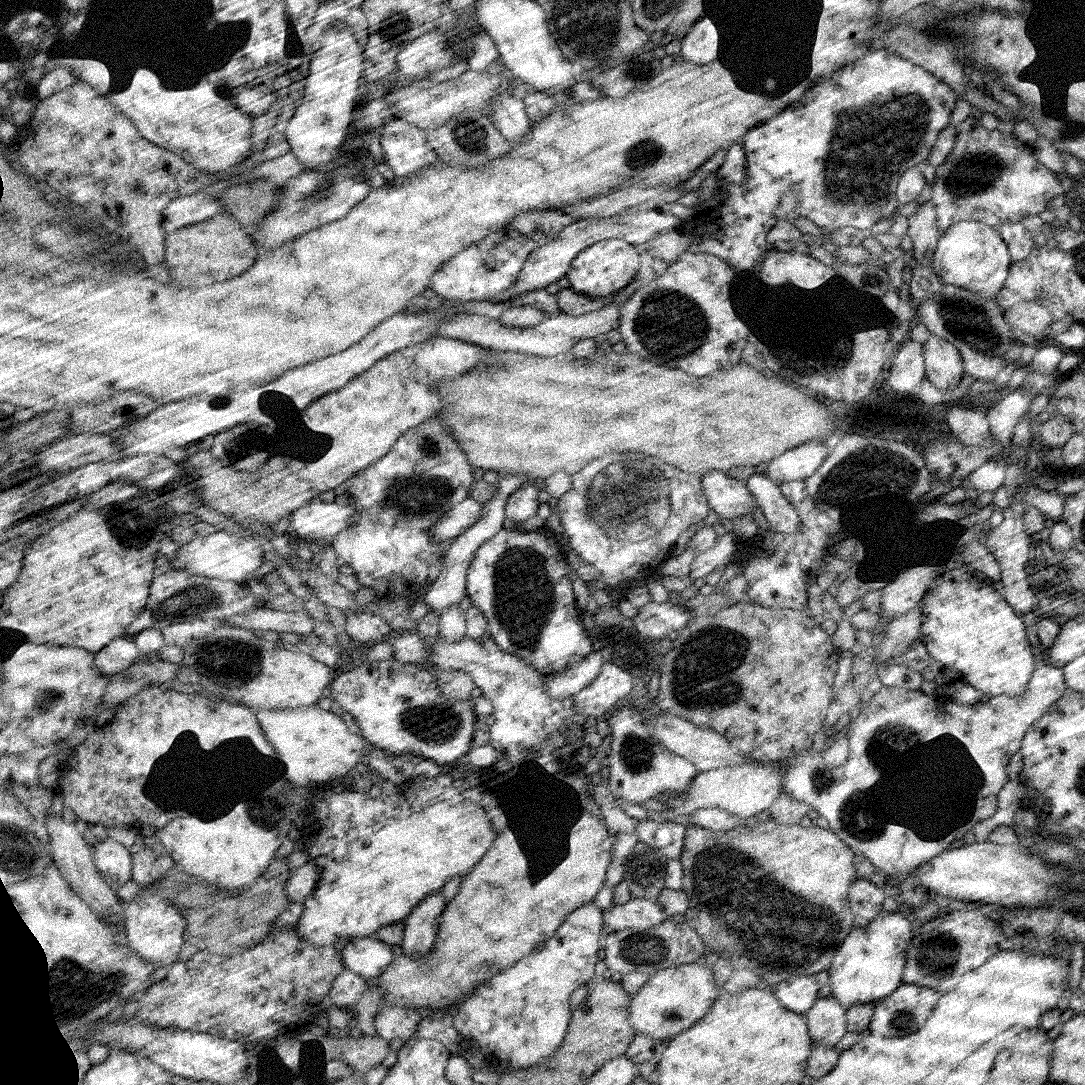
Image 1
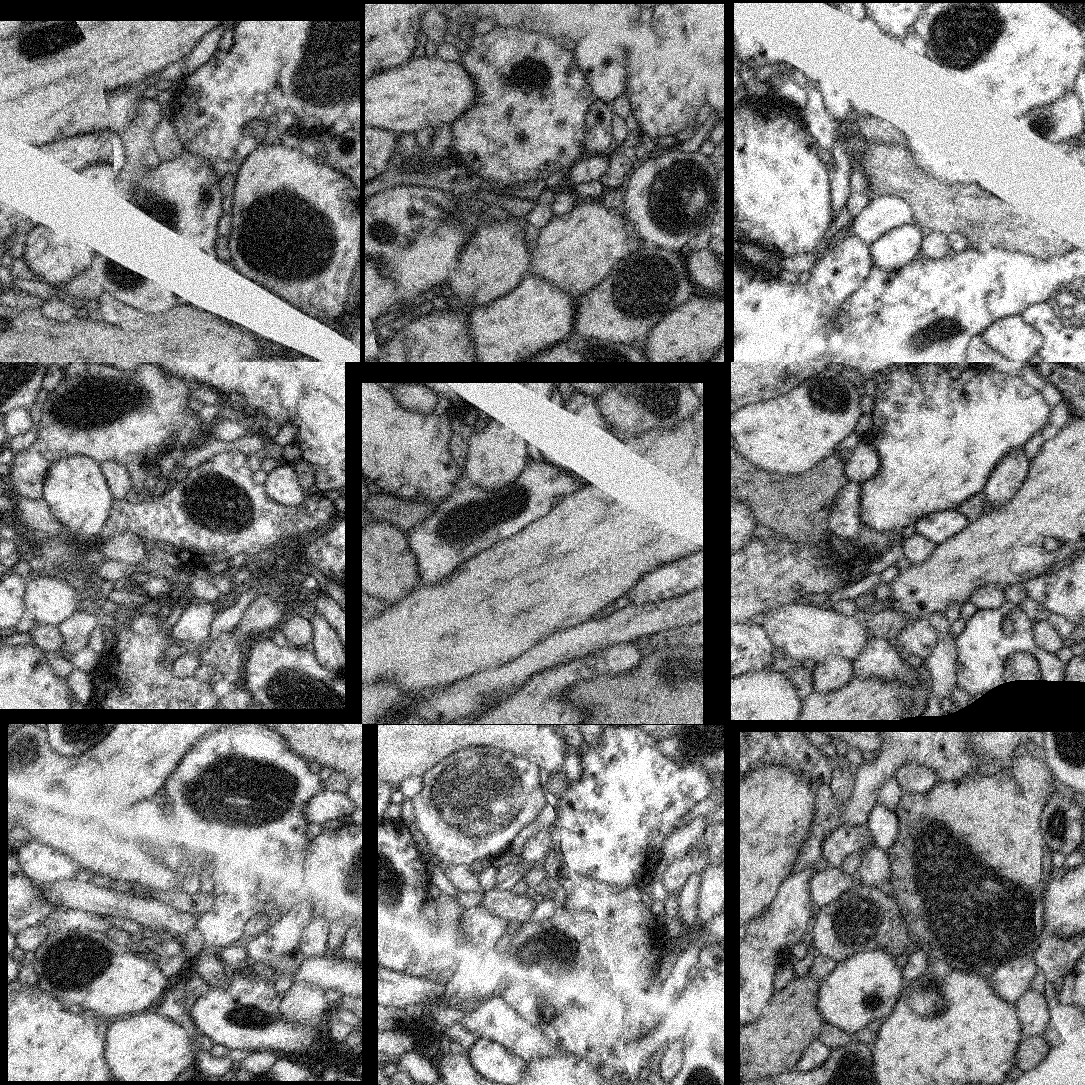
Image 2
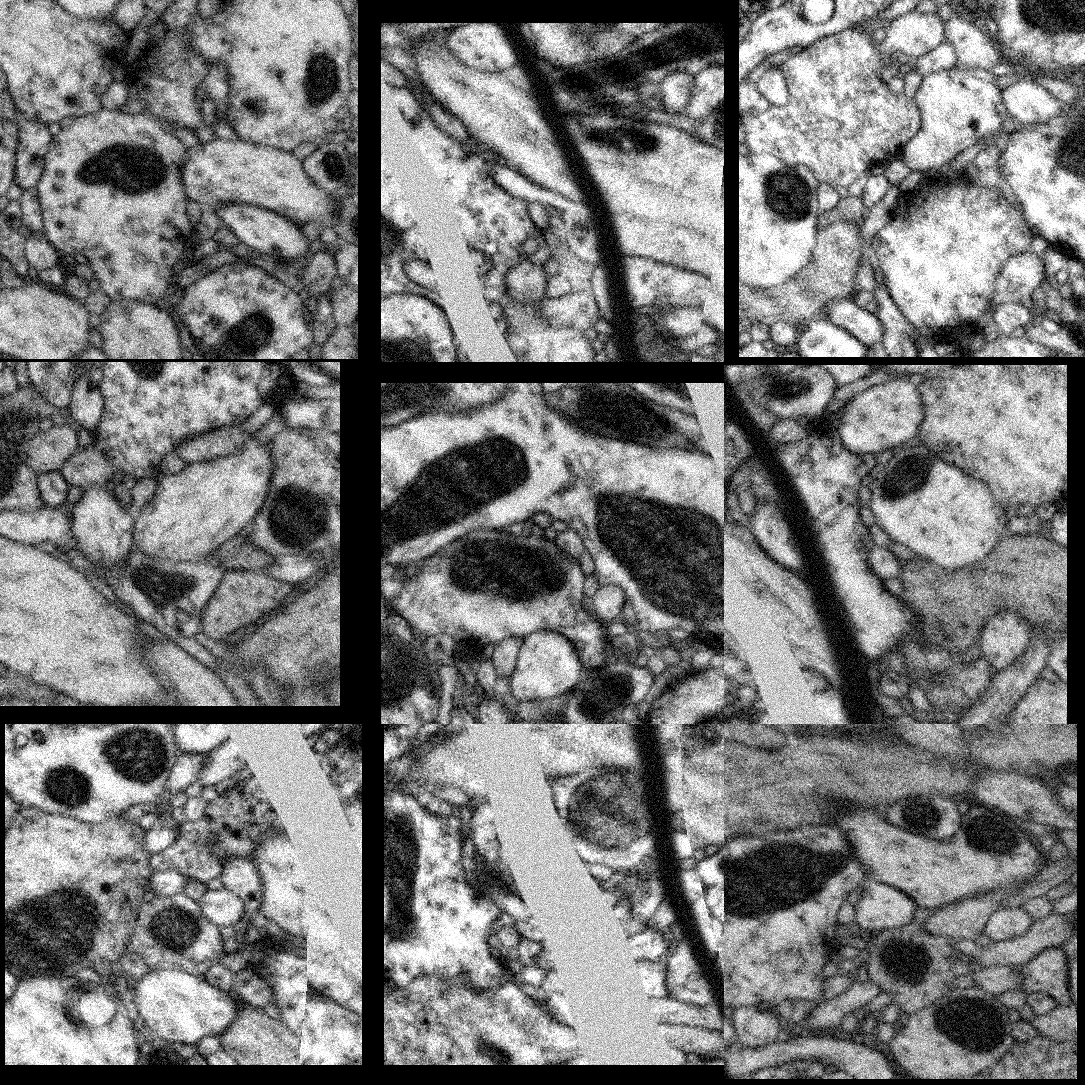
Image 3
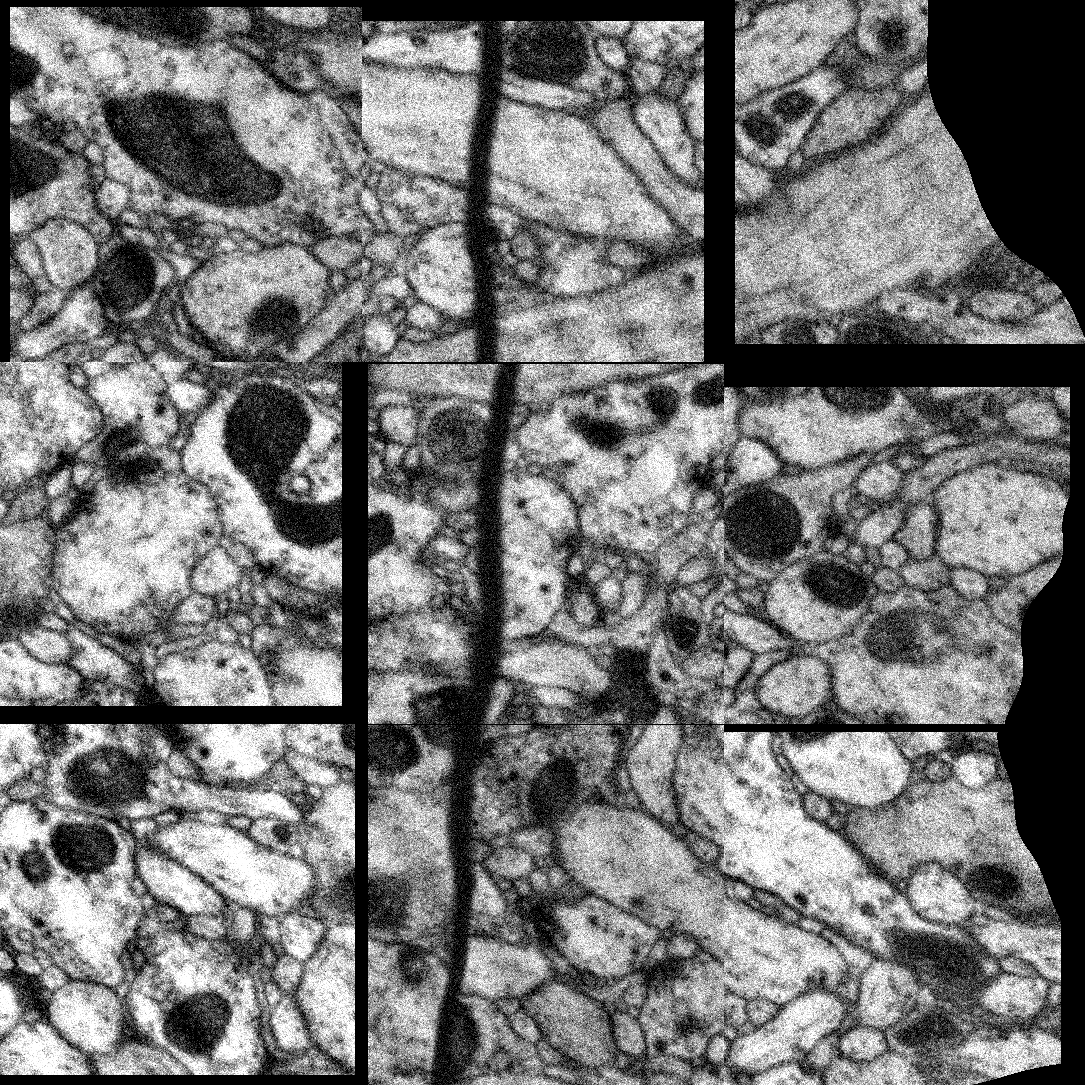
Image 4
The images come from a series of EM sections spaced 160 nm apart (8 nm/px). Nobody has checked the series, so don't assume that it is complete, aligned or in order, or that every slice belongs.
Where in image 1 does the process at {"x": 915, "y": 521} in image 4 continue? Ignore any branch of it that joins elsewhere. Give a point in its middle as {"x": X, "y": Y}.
{"x": 177, "y": 596}

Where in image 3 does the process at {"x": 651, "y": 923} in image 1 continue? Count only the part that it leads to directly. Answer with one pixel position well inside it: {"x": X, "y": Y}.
{"x": 221, "y": 907}

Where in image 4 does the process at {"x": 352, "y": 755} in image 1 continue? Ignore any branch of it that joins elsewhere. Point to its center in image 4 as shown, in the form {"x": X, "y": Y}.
{"x": 800, "y": 685}

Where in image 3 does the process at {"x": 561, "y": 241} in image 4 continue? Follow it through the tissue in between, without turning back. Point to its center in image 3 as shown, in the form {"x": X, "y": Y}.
{"x": 752, "y": 733}

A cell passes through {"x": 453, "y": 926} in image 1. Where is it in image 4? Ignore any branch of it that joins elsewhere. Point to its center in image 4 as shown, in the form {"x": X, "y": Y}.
{"x": 620, "y": 855}

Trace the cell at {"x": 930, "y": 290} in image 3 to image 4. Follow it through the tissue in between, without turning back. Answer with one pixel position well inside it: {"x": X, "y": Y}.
{"x": 122, "y": 562}

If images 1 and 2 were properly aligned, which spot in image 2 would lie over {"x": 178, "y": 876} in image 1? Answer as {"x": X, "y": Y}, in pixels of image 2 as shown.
{"x": 747, "y": 458}

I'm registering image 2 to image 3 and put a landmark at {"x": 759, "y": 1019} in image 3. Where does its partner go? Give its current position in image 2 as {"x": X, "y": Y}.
{"x": 286, "y": 936}

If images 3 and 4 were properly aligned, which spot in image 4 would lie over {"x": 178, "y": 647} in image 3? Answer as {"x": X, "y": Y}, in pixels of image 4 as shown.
{"x": 777, "y": 176}

